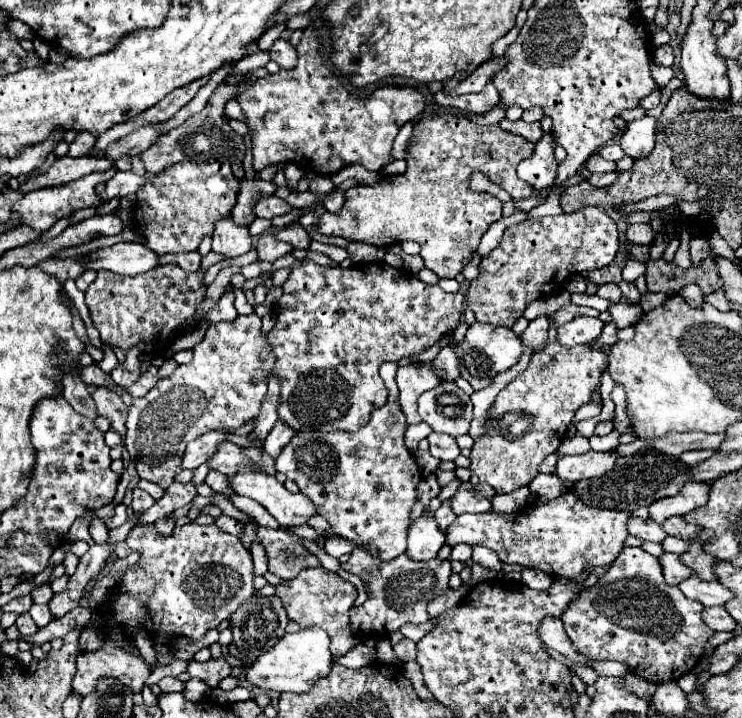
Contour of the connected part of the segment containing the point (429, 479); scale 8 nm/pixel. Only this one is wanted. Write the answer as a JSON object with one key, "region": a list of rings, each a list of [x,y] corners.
{"region":[[[429,474],[429,476],[425,476],[425,478],[419,482],[419,500],[421,500],[421,504],[424,506],[423,515],[431,518],[434,517],[434,513],[431,512],[428,504],[429,500],[435,498],[439,492],[441,492],[441,488],[439,488],[439,484],[437,484],[437,480],[435,480],[435,474]]]}

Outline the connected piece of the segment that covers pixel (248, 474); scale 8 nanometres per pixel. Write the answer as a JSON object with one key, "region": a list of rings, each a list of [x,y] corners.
{"region":[[[243,464],[241,468],[237,468],[237,472],[233,476],[229,476],[229,486],[235,494],[239,496],[247,496],[251,500],[257,500],[281,526],[297,526],[297,524],[307,524],[307,520],[311,516],[317,514],[317,508],[301,494],[291,494],[281,482],[277,482],[275,476],[269,476],[257,468],[253,468],[251,464]]]}

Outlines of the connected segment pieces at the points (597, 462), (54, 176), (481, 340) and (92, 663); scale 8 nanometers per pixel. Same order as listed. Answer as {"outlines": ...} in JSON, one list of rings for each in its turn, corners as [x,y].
{"outlines":[[[[587,452],[579,456],[563,456],[557,460],[555,474],[563,480],[577,482],[583,478],[595,478],[609,472],[617,456],[611,452]]],[[[61,156],[61,158],[57,158],[57,164],[53,164],[53,168],[49,168],[47,172],[41,172],[41,176],[33,176],[33,180],[27,180],[25,184],[21,184],[21,194],[29,192],[29,190],[37,190],[37,188],[61,186],[61,184],[77,180],[89,172],[109,170],[111,166],[113,166],[113,162],[103,160],[103,158],[97,160],[91,156],[83,156],[83,158]]],[[[475,322],[473,326],[469,326],[469,330],[465,334],[465,340],[457,348],[461,376],[473,386],[473,390],[487,388],[489,382],[499,372],[505,372],[513,364],[517,364],[521,354],[523,354],[523,346],[521,346],[521,340],[513,334],[513,330],[497,328],[497,326],[489,326],[489,324],[481,324],[481,322]]],[[[103,644],[99,650],[95,652],[81,652],[77,656],[77,674],[73,676],[73,684],[71,690],[79,696],[87,696],[97,688],[97,680],[101,678],[117,678],[121,680],[133,694],[143,690],[143,684],[147,680],[147,676],[151,674],[149,666],[135,656],[131,650],[135,650],[135,644],[129,646],[115,646],[115,644]]]]}

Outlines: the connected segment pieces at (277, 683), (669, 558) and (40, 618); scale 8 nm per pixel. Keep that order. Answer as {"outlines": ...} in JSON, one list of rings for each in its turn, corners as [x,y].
{"outlines":[[[[307,628],[295,634],[285,634],[271,650],[261,654],[247,670],[247,680],[267,692],[307,692],[319,678],[327,676],[333,662],[329,652],[329,636],[321,628]]],[[[665,552],[663,556],[659,556],[659,562],[661,562],[661,568],[663,568],[663,578],[665,578],[665,582],[671,584],[671,586],[679,584],[681,580],[685,580],[685,578],[689,578],[689,576],[693,574],[687,566],[683,566],[683,564],[679,562],[679,556],[677,556],[677,554]]],[[[33,604],[31,610],[29,610],[29,614],[33,616],[33,620],[35,620],[35,624],[37,624],[39,628],[51,622],[51,612],[49,612],[47,606],[37,606],[37,604]]]]}

